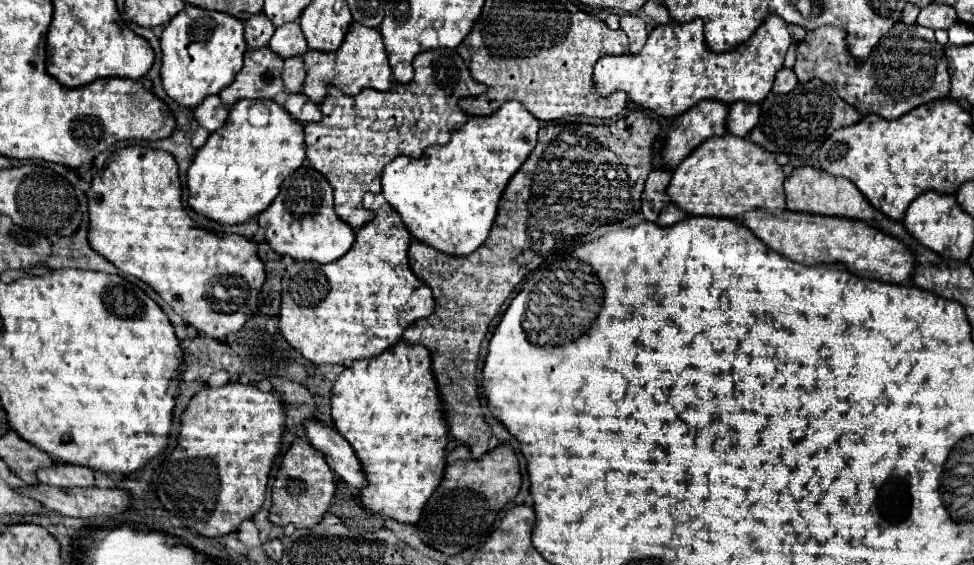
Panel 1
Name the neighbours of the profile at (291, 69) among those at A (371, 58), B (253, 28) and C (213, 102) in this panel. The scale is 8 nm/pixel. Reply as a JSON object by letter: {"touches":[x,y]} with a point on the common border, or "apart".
{"A":{"touches":[304,73]},"B":"apart","C":"apart"}

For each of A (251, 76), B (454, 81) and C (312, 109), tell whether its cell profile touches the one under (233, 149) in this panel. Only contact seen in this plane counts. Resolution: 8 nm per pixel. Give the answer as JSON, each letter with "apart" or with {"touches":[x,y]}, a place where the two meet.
{"A":{"touches":[241,99]},"B":{"touches":[304,144]},"C":{"touches":[291,116]}}

